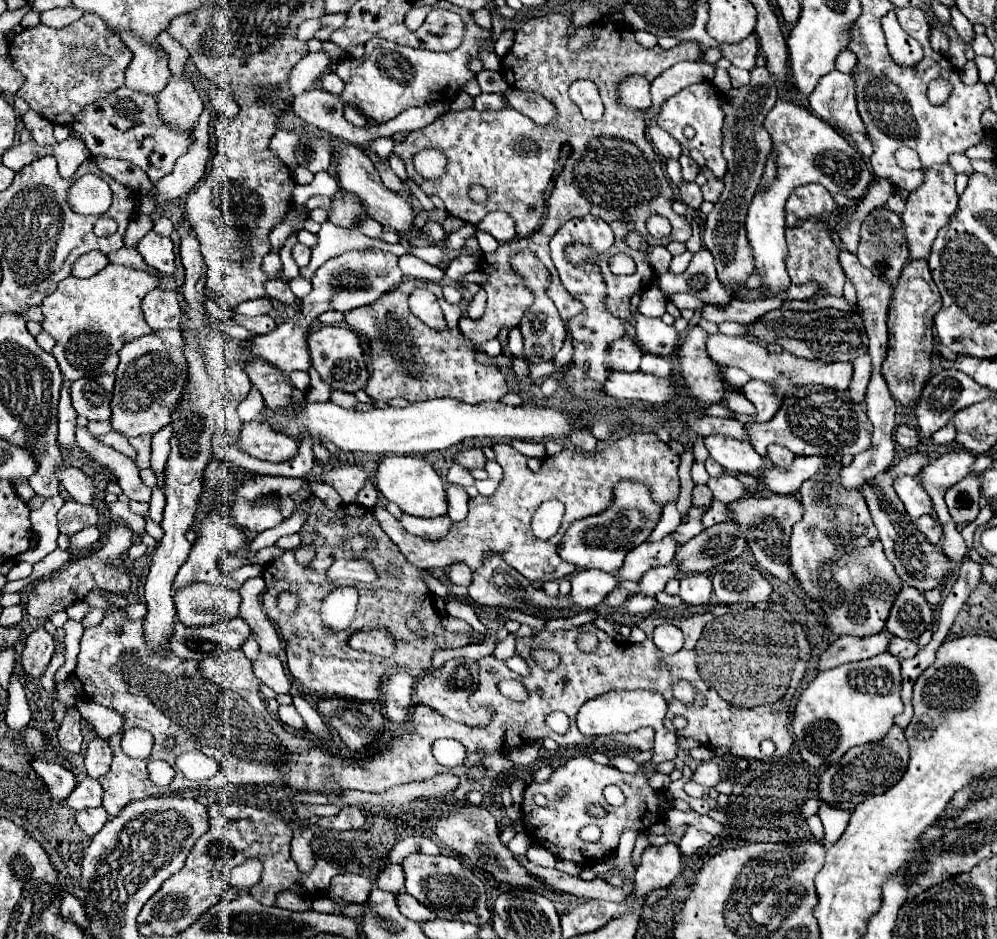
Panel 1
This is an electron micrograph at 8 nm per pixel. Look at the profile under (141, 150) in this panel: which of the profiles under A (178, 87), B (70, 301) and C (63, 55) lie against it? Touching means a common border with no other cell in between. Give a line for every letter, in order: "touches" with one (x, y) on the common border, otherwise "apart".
A: touches (166, 122)
B: apart
C: touches (95, 101)

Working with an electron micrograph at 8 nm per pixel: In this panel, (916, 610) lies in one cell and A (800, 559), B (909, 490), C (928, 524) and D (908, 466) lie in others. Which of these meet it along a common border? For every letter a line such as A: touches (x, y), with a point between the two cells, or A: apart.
A: touches (891, 607)
B: apart
C: apart
D: touches (914, 587)

